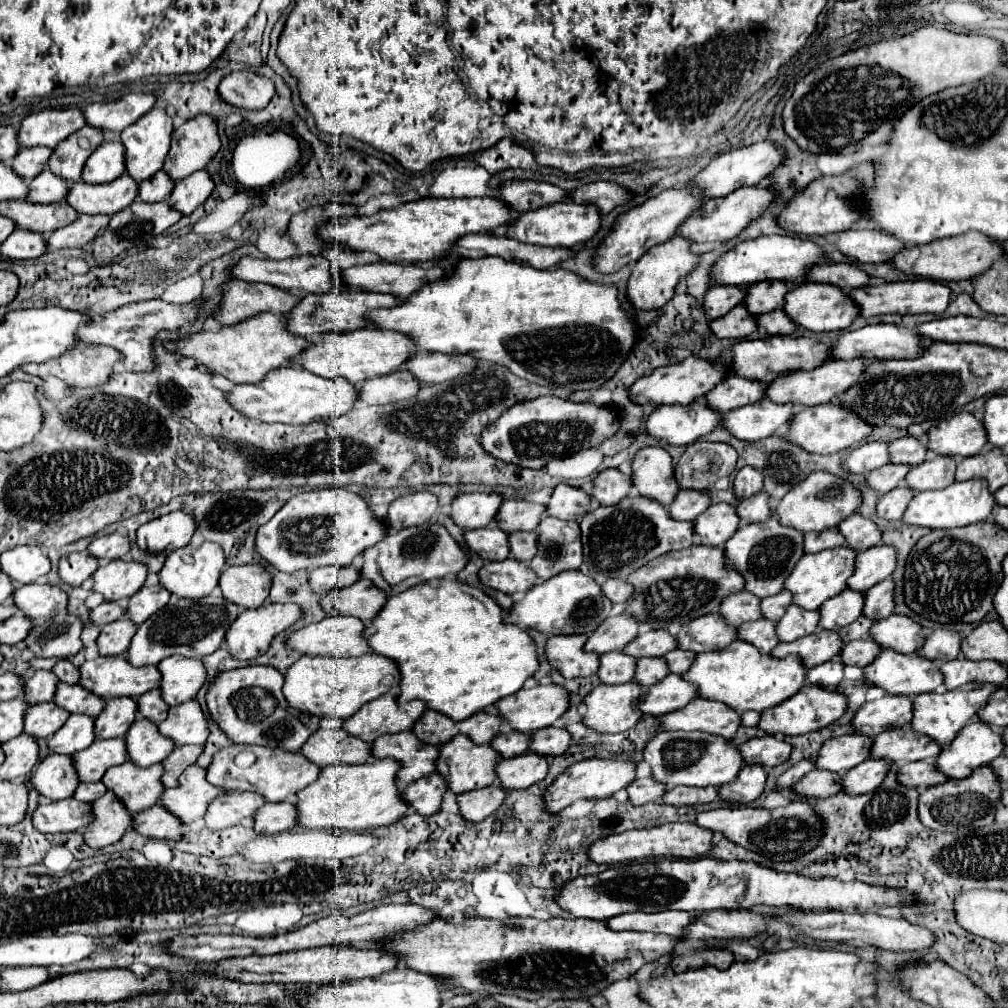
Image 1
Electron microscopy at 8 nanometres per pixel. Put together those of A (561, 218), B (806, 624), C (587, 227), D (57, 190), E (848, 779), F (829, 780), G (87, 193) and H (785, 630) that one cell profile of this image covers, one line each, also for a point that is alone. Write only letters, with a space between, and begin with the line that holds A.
A C
B H
D
E
F
G

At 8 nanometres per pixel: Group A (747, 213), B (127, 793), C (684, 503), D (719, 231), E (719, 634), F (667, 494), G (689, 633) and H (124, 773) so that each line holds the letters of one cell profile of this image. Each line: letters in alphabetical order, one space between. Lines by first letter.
A D
B H
C
E G
F

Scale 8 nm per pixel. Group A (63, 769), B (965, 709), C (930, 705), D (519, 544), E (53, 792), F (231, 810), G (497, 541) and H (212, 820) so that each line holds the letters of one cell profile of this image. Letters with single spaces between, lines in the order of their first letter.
A E
B C
D
F H
G

